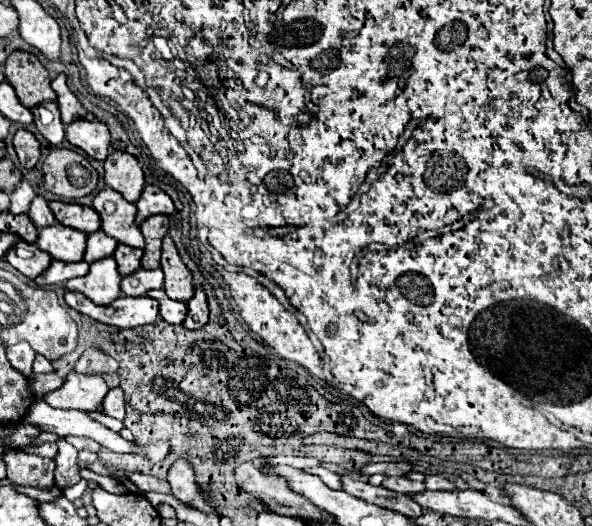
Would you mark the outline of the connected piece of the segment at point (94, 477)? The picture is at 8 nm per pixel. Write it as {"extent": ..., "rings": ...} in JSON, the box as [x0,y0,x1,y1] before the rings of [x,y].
{"extent":[80,469,128,494],"rings":[[[82,469],[80,471],[80,475],[84,477],[84,479],[88,479],[88,481],[98,483],[103,489],[114,494],[126,494],[128,493],[127,489],[124,485],[119,483],[115,478],[109,476],[103,476],[96,474],[92,471],[88,471],[88,469]]]}

